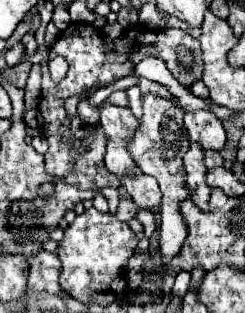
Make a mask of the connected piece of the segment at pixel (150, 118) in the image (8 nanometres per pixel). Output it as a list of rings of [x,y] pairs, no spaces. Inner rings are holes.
[[[146,92],[142,94],[142,118],[140,126],[134,130],[134,136],[128,140],[128,152],[134,158],[136,166],[148,174],[154,176],[162,190],[162,204],[160,204],[160,252],[164,264],[172,260],[182,248],[182,242],[186,240],[186,224],[182,222],[182,216],[178,214],[178,206],[182,198],[188,196],[184,176],[182,174],[182,158],[190,146],[186,128],[184,128],[184,110],[176,104],[172,98],[162,98],[158,94]]]

